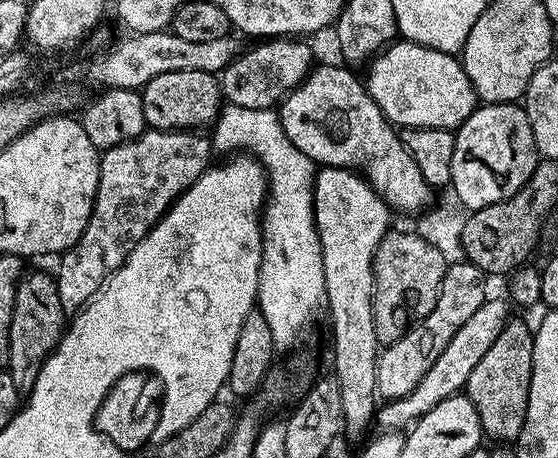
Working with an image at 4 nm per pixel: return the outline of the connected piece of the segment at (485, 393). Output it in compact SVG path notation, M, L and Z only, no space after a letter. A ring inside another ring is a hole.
M507 319L500 334L484 350L484 356L468 374L464 395L476 406L480 426L487 437L494 442L514 442L521 437L526 421L526 403L530 385L530 346L532 343L531 325L522 320Z

